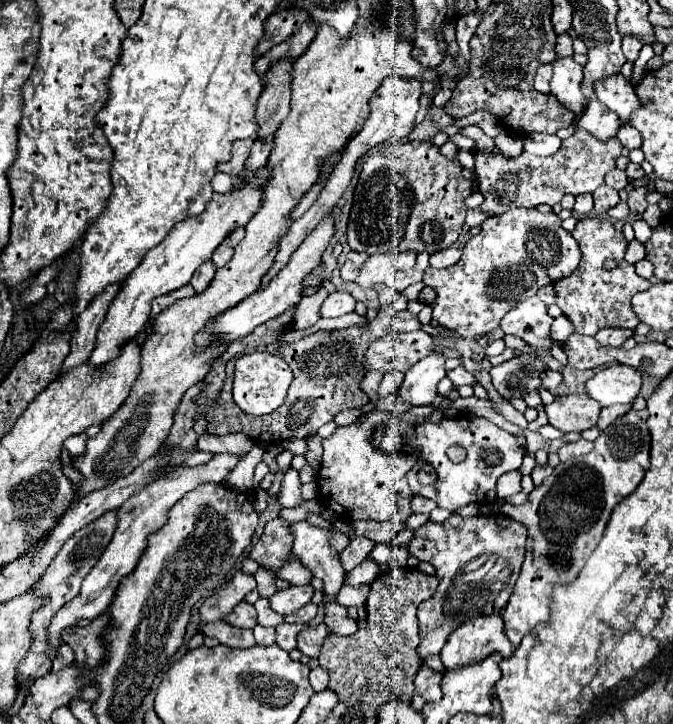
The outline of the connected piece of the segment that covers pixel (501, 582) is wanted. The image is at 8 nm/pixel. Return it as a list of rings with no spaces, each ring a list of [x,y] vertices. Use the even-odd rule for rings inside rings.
[[[451,514],[445,522],[427,522],[415,530],[415,538],[409,542],[409,552],[419,560],[435,566],[439,588],[433,598],[419,604],[419,654],[427,658],[439,654],[447,636],[457,624],[485,614],[499,614],[513,592],[521,564],[525,560],[527,528],[509,516],[471,516],[461,518]],[[479,556],[487,556],[487,562],[479,570],[465,570],[465,566]]]

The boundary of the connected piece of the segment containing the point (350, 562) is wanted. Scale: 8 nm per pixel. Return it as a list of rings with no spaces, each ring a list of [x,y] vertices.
[[[355,536],[355,538],[351,538],[349,546],[341,552],[341,562],[343,562],[345,570],[349,572],[349,570],[353,570],[357,564],[361,564],[363,560],[367,560],[373,548],[375,548],[375,544],[373,544],[369,538],[365,538],[365,536]]]

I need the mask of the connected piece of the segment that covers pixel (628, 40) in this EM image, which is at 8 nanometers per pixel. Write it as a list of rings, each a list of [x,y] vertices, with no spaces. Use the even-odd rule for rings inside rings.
[[[625,36],[625,38],[623,38],[623,52],[625,52],[625,58],[631,60],[631,62],[635,62],[643,46],[645,46],[645,40],[643,40],[643,38]]]

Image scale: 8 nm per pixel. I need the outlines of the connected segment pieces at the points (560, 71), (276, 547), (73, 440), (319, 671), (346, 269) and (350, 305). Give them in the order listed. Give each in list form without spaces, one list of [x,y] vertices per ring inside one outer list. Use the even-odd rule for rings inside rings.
[[[559,58],[553,62],[553,78],[549,80],[549,90],[559,100],[561,106],[577,114],[573,118],[573,124],[579,122],[579,116],[583,114],[589,102],[581,92],[581,82],[583,82],[583,66],[577,64],[573,58]]]
[[[275,518],[265,524],[263,534],[259,536],[257,544],[249,552],[249,558],[277,572],[279,566],[287,562],[291,554],[291,546],[293,546],[293,534],[289,530],[289,522]]]
[[[77,434],[65,440],[65,448],[69,450],[71,456],[75,454],[83,454],[85,452],[85,442],[87,442],[87,434]]]
[[[317,666],[317,668],[313,668],[313,670],[309,672],[309,682],[311,682],[311,686],[313,686],[315,692],[325,690],[327,684],[329,684],[329,672],[327,672],[325,668]]]
[[[351,250],[351,252],[347,254],[347,260],[345,260],[343,268],[341,268],[341,278],[343,278],[345,282],[353,282],[353,280],[359,276],[359,270],[361,270],[365,258],[369,258],[369,256]]]
[[[333,292],[327,296],[327,300],[321,306],[321,316],[323,318],[337,318],[347,312],[355,310],[355,298],[347,292]]]

